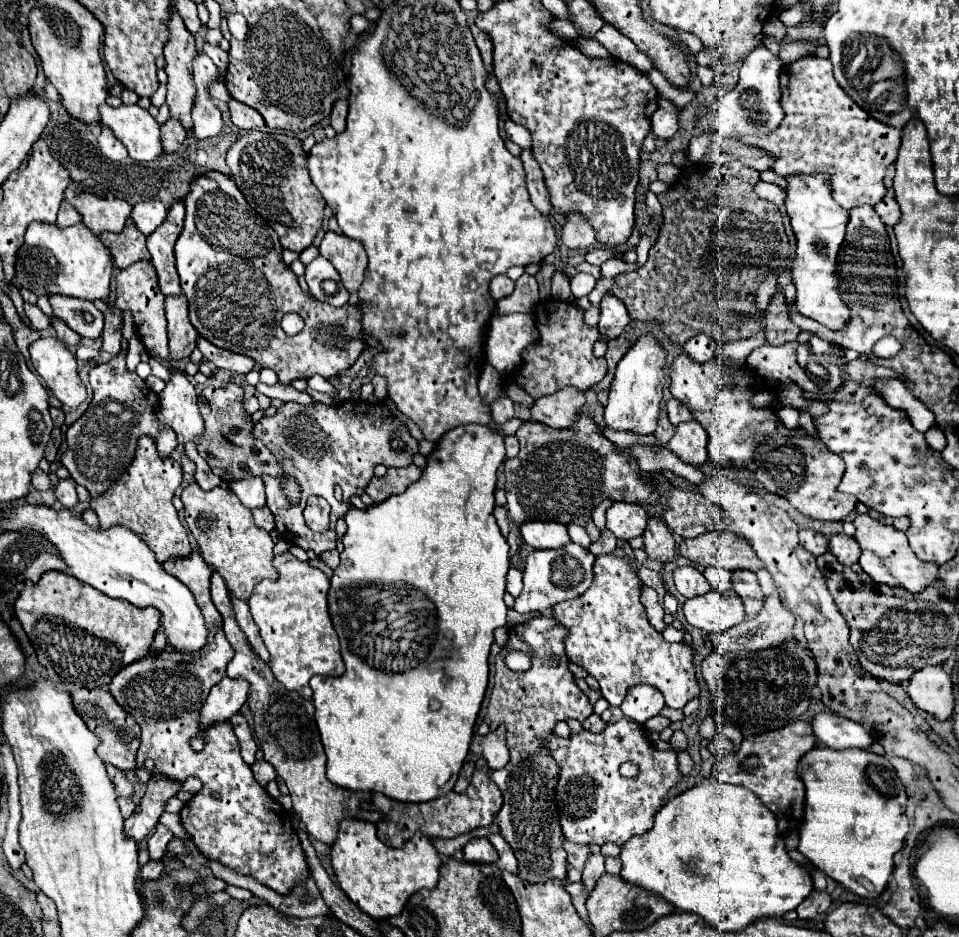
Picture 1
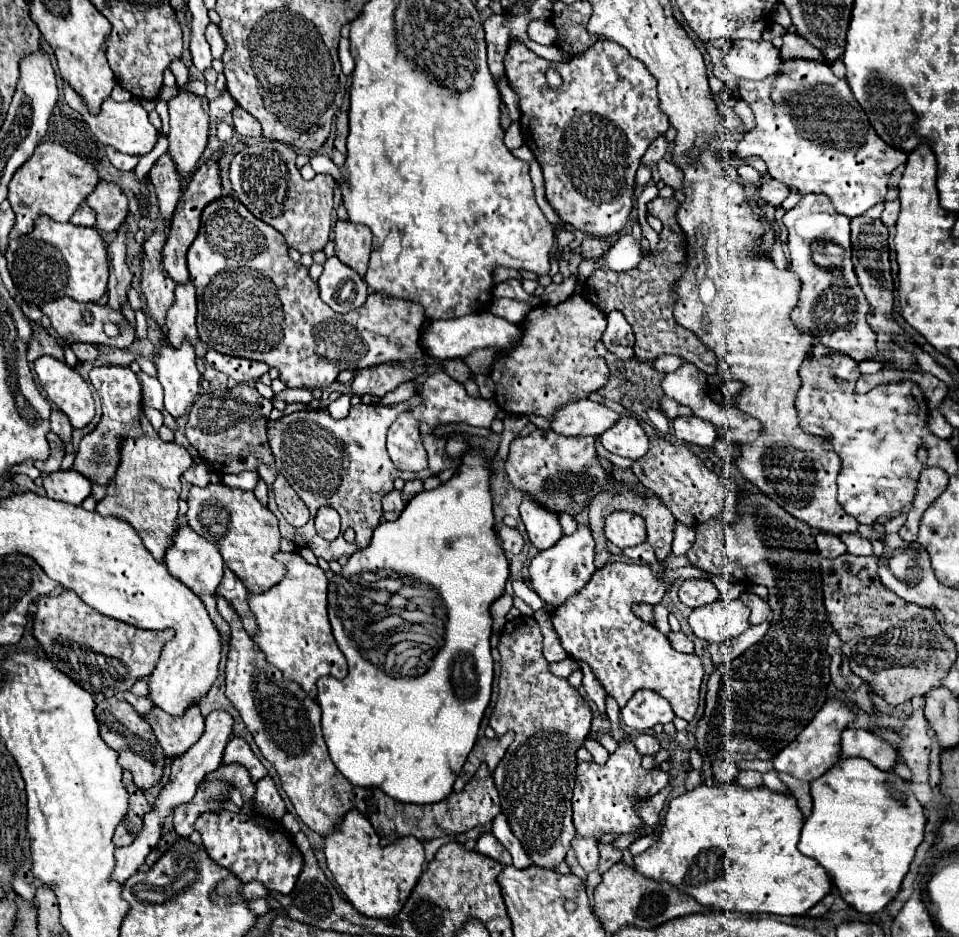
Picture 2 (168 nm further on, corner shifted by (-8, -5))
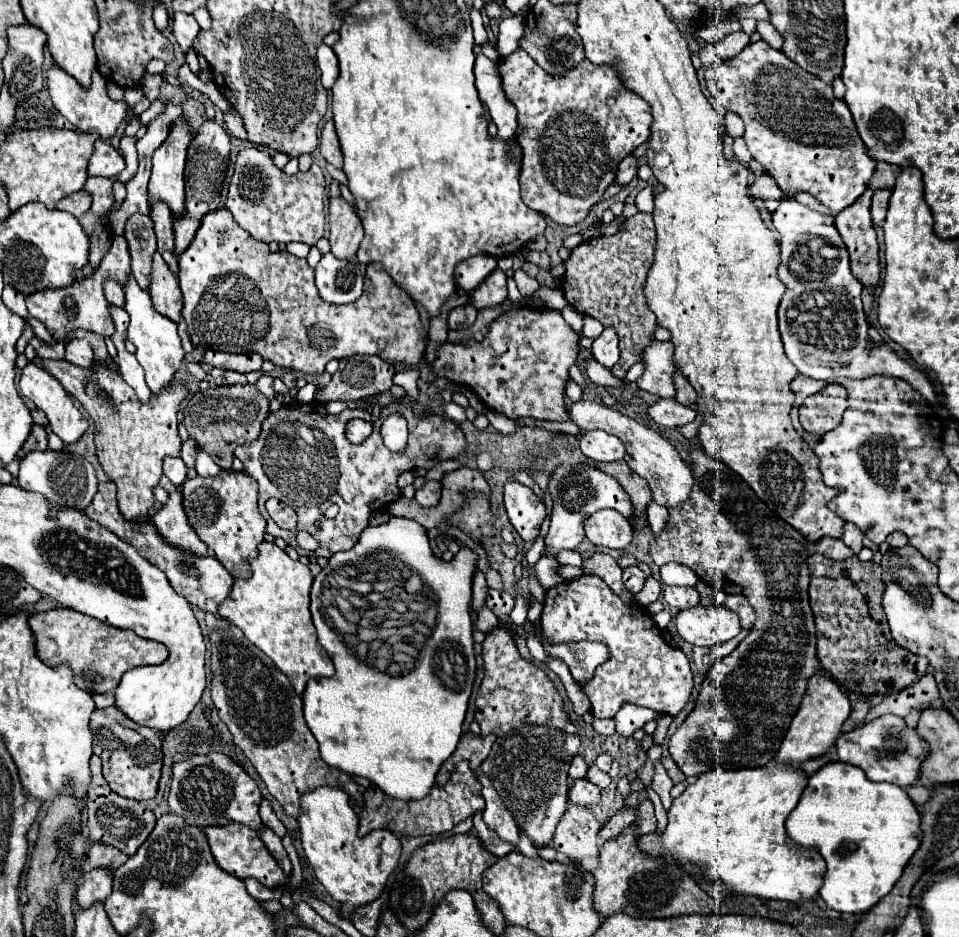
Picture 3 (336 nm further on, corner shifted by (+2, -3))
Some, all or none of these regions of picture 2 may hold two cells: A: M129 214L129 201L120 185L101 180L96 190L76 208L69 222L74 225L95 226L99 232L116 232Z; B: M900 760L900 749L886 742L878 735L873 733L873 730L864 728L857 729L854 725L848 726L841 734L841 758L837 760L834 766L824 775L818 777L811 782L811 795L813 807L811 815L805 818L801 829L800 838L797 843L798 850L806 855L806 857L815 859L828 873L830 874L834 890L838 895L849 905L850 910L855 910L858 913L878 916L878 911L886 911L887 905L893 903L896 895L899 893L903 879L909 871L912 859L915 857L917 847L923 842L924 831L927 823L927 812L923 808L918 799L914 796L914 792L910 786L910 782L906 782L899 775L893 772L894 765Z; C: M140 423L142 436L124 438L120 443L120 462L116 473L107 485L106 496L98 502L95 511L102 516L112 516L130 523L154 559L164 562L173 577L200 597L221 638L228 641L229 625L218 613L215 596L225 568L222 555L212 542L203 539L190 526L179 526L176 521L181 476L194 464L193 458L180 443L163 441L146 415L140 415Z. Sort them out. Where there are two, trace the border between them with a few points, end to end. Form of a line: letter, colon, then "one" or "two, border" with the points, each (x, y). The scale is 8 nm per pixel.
A: two, border (86, 200), (85, 203), (95, 213), (95, 225)
B: two, border (841, 756), (861, 757), (873, 766), (892, 772)
C: two, border (178, 525), (164, 551), (163, 561)

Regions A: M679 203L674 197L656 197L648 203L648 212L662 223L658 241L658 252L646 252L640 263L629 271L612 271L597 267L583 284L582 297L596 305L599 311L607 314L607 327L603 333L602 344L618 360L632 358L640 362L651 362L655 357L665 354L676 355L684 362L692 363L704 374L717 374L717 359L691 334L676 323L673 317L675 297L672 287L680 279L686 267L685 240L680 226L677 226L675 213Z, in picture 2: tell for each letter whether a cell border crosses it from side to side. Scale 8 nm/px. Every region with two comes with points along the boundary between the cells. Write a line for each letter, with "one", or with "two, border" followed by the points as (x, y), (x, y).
A: two, border (607, 314), (611, 310), (617, 310), (629, 324), (634, 336), (632, 350), (635, 357)

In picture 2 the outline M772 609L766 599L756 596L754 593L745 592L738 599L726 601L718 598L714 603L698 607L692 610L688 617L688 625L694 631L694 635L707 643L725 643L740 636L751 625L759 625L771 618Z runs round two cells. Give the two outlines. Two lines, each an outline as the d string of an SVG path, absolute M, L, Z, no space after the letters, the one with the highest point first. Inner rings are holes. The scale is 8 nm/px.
M752 592L742 593L739 598L740 602L750 610L749 622L751 625L759 625L771 618L772 609L766 599L762 599Z
M718 598L714 603L692 610L688 625L694 635L707 643L725 643L740 636L751 627L750 610L740 598L726 601Z

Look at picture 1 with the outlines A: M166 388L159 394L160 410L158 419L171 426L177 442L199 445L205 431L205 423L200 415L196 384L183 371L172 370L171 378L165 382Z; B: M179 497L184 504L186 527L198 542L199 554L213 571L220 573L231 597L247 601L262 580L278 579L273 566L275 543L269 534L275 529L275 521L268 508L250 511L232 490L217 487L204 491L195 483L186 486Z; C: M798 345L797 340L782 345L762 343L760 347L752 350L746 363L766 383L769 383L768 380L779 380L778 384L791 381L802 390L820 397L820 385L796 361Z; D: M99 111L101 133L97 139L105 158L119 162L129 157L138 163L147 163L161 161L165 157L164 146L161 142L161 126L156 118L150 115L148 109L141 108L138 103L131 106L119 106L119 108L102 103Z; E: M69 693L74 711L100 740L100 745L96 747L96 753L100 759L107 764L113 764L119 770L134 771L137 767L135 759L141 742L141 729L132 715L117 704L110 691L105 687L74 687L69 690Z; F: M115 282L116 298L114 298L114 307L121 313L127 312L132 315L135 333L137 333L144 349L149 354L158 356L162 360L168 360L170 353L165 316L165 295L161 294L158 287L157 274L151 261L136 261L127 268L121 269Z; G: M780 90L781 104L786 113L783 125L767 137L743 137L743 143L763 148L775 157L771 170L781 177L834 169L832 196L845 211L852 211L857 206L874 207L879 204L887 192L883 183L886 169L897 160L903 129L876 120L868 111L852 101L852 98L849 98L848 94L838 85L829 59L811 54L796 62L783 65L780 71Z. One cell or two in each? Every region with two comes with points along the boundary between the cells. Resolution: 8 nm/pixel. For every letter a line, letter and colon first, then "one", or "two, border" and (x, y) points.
A: one
B: two, border (253, 511), (253, 522), (268, 533)
C: one
D: two, border (101, 127), (106, 126), (113, 133), (126, 148), (129, 156)
E: one
F: one
G: one

